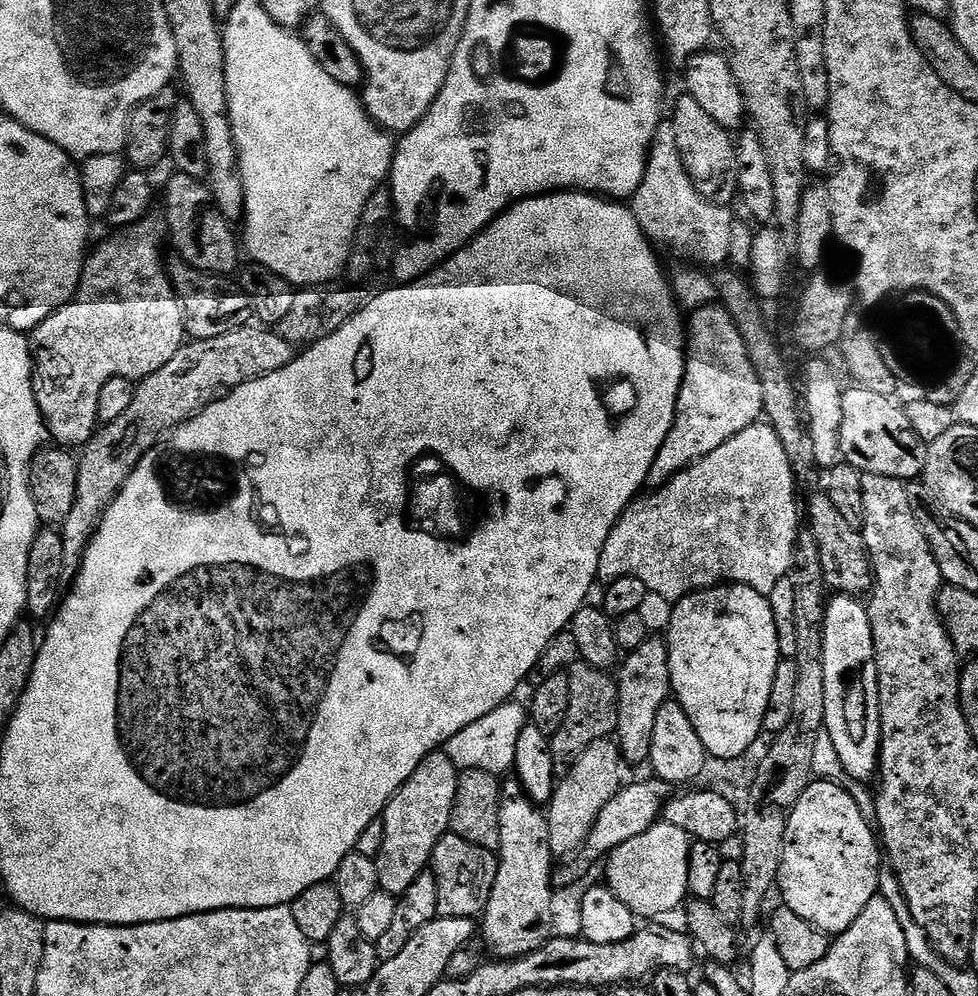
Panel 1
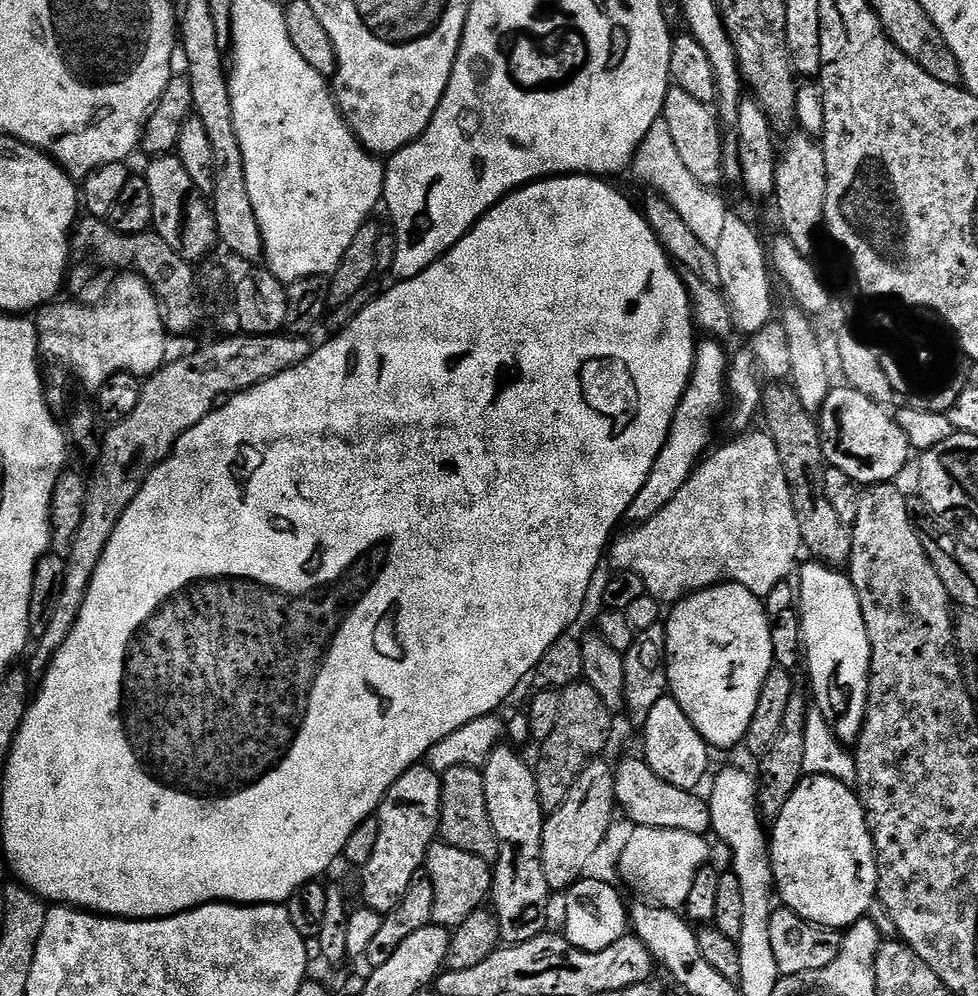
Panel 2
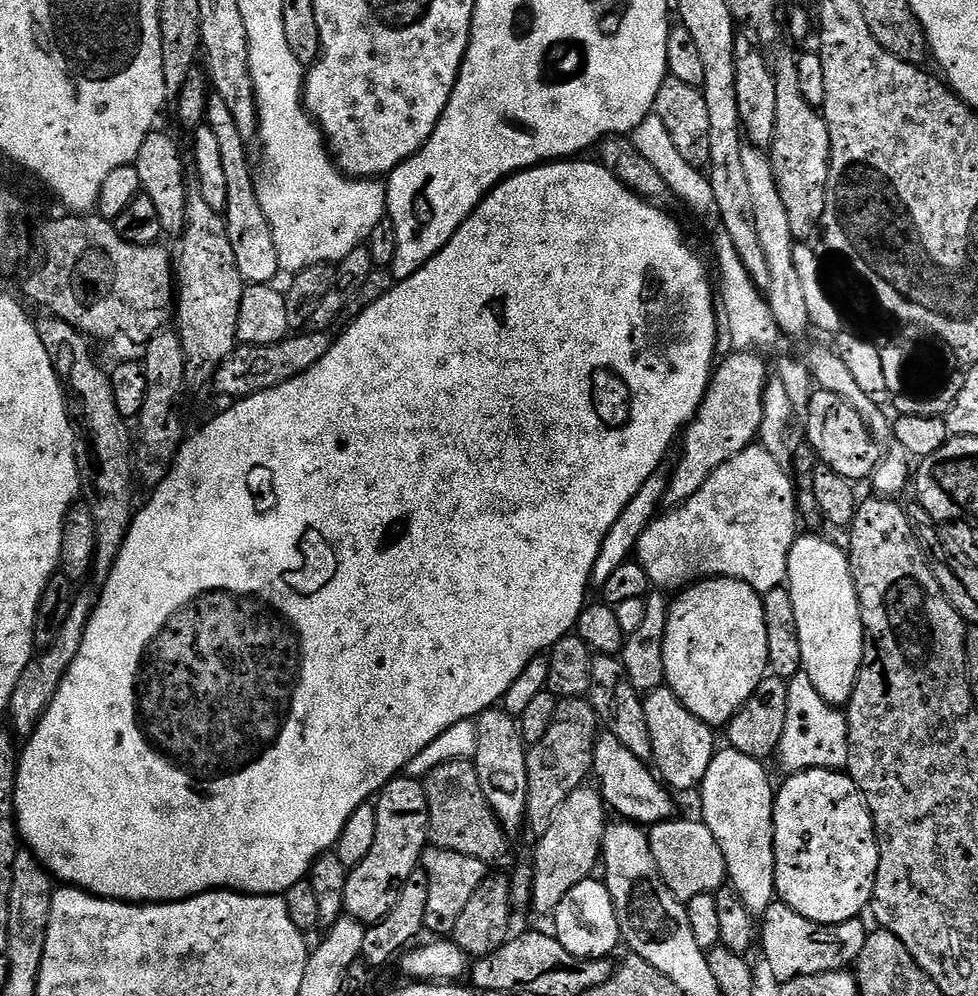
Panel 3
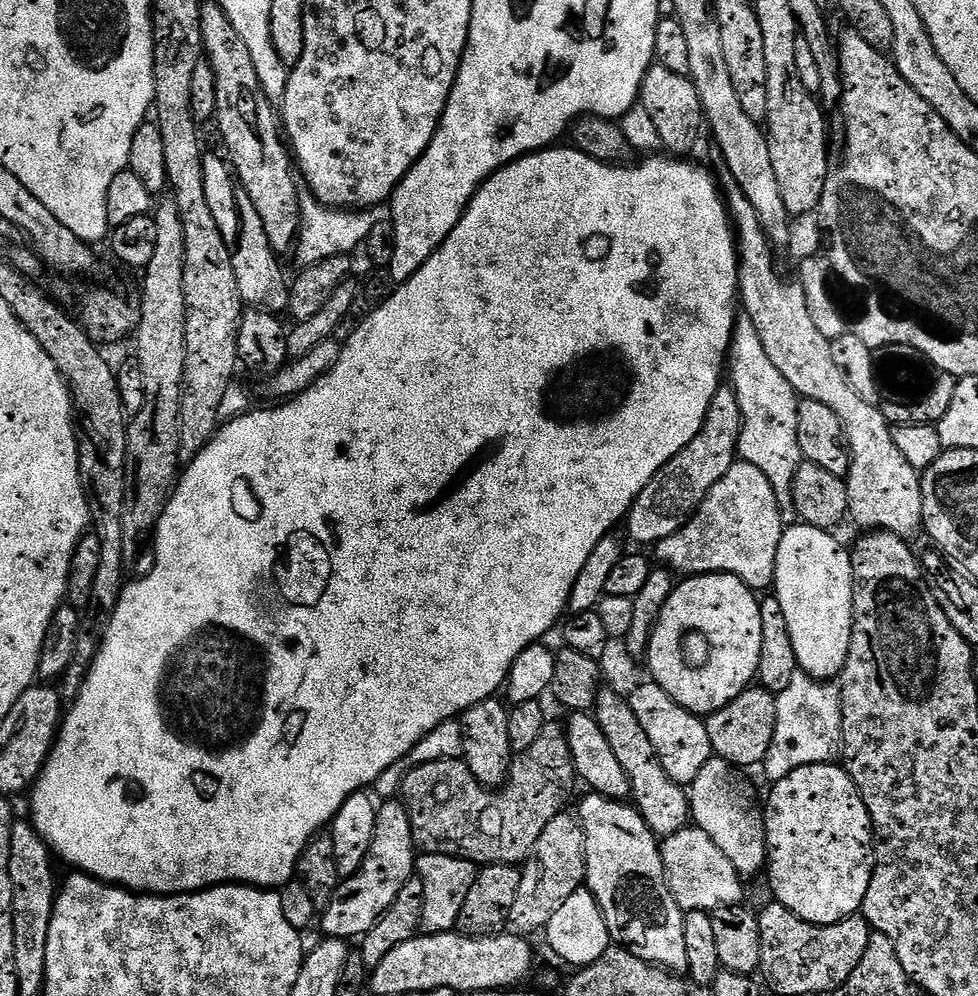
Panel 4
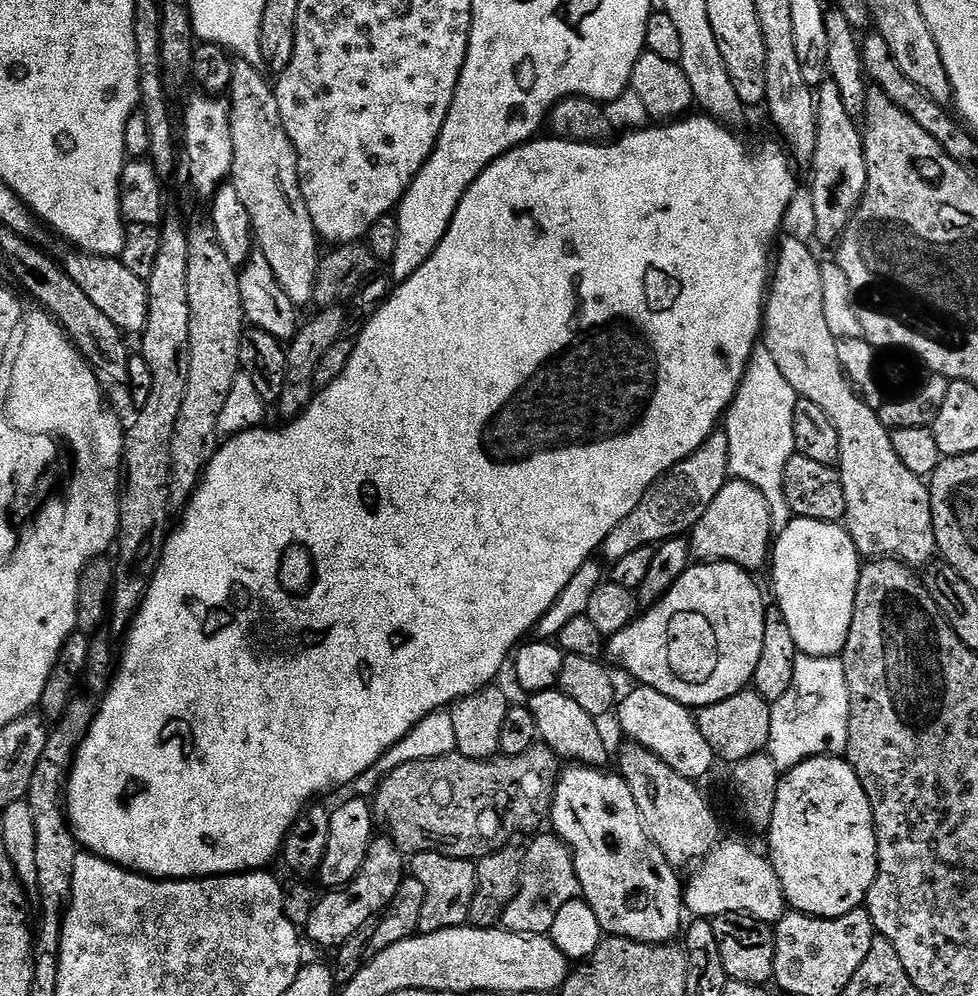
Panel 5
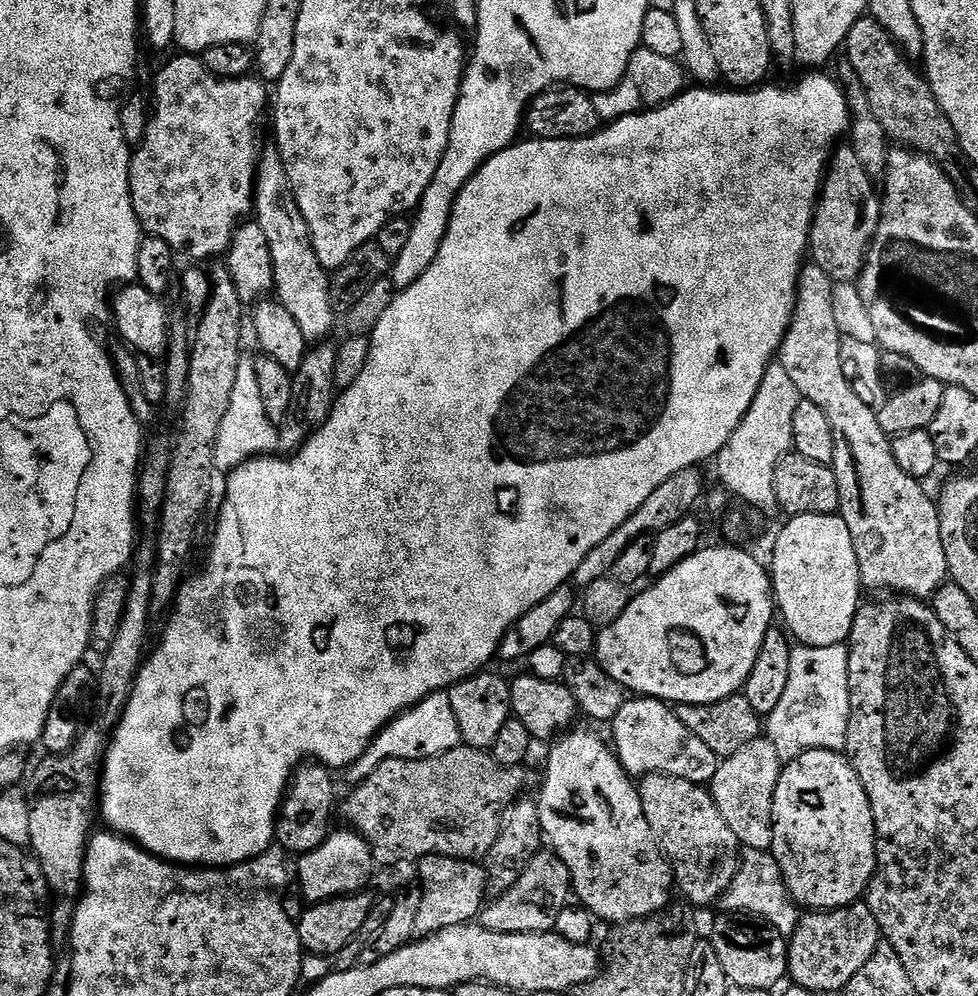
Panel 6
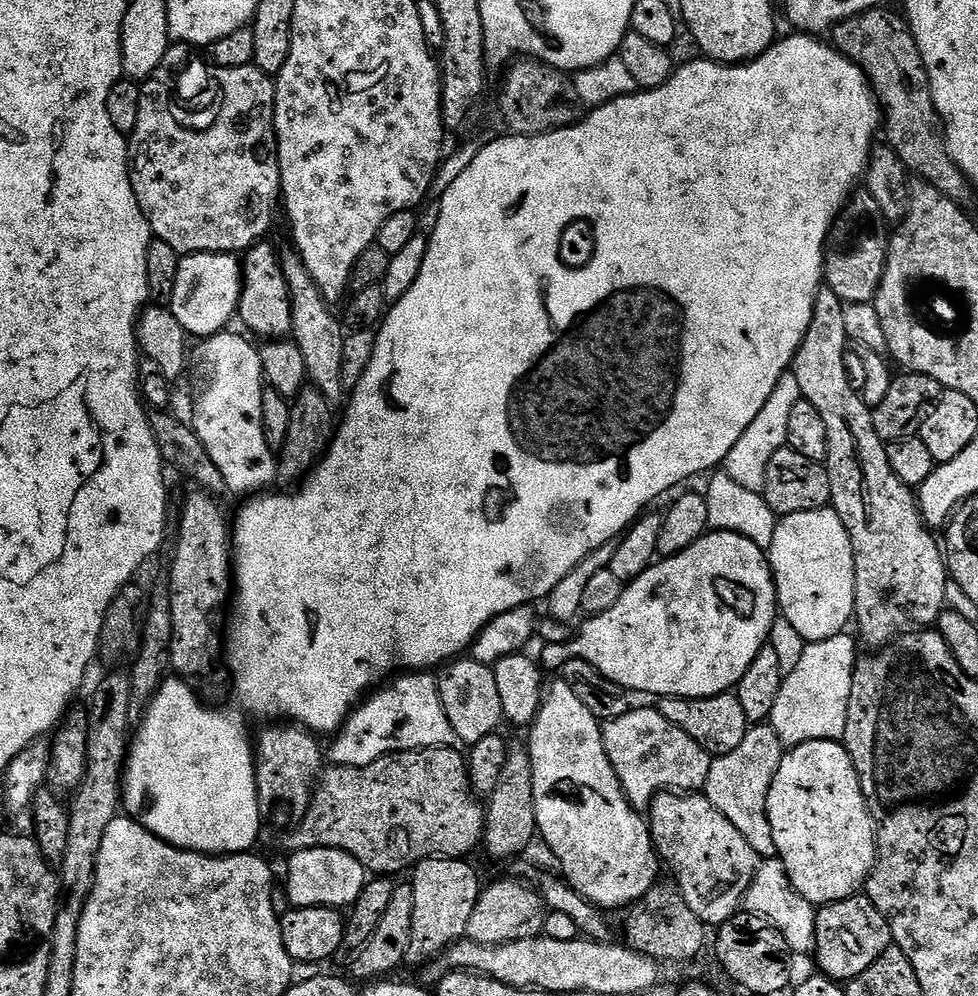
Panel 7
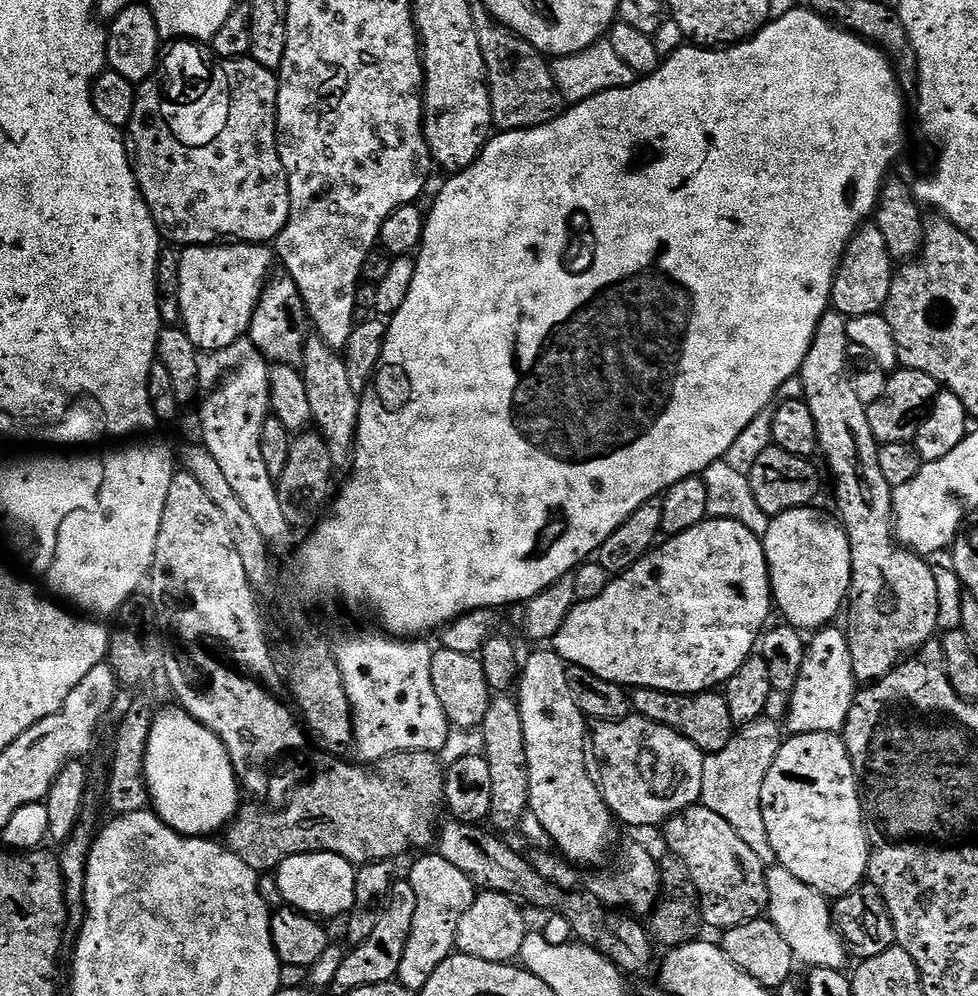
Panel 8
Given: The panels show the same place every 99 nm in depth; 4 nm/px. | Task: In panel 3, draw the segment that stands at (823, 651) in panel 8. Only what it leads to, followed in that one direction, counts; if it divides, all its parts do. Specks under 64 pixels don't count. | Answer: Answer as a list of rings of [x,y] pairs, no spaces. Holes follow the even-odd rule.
[[[801,670],[797,676],[788,681],[788,697],[786,698],[786,730],[782,730],[782,742],[778,749],[778,761],[785,768],[785,773],[805,772],[811,768],[831,768],[844,770],[848,766],[848,718],[837,705],[828,704],[818,690],[814,690],[814,682]]]

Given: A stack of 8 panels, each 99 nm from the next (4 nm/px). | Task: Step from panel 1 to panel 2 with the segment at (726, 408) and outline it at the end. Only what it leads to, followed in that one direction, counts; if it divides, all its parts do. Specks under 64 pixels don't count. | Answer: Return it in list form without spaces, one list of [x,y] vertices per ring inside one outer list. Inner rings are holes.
[[[704,338],[696,345],[696,357],[692,367],[692,377],[678,402],[678,410],[672,419],[670,434],[662,446],[662,454],[654,458],[654,470],[646,478],[642,490],[634,502],[630,502],[626,517],[629,525],[635,526],[654,518],[678,490],[692,477],[692,470],[700,463],[702,457],[709,451],[708,443],[712,440],[712,423],[720,411],[726,408],[726,381],[728,378],[729,353],[724,353],[725,345],[718,339]]]

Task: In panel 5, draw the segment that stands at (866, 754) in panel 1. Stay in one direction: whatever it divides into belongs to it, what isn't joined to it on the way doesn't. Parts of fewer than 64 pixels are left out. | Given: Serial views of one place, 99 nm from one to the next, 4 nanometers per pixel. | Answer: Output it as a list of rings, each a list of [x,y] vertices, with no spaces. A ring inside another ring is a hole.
[[[793,518],[786,530],[777,535],[770,552],[772,584],[776,587],[775,603],[790,626],[797,653],[805,656],[840,656],[850,638],[851,619],[854,618],[855,591],[862,567],[862,557],[848,529],[839,523],[827,524],[817,520]]]

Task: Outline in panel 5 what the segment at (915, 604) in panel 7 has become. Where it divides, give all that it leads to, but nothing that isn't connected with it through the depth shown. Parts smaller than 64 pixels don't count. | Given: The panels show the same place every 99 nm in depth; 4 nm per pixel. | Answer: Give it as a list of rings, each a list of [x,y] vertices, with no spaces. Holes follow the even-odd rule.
[[[796,236],[779,237],[774,248],[774,267],[770,272],[770,287],[766,293],[762,348],[774,358],[783,377],[792,385],[799,399],[814,402],[831,420],[838,432],[840,458],[838,471],[846,493],[845,527],[864,558],[895,558],[909,566],[927,565],[937,555],[936,536],[932,532],[932,507],[927,483],[898,460],[888,428],[882,426],[877,409],[866,406],[848,383],[838,362],[837,337],[830,334],[826,316],[822,314],[821,261]]]

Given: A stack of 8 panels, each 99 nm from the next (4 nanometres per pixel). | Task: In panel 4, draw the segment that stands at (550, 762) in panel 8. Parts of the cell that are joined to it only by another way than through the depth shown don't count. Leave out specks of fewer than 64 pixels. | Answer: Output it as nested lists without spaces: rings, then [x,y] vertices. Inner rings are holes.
[[[588,794],[580,804],[578,816],[583,823],[586,838],[586,886],[600,902],[613,941],[646,962],[659,964],[669,972],[683,973],[682,970],[689,967],[684,925],[686,913],[676,900],[672,887],[668,885],[668,875],[664,869],[664,860],[660,857],[656,833],[648,829],[648,823],[640,817],[631,803],[610,800],[599,794]]]

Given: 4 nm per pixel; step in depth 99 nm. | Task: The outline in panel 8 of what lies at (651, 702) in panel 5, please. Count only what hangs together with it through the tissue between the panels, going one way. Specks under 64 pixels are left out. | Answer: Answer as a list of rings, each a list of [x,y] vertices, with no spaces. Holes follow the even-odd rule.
[[[635,714],[624,720],[597,720],[590,728],[590,752],[598,769],[600,793],[621,825],[629,824],[632,828],[663,826],[671,816],[700,803],[705,753],[682,734],[658,722],[650,722]]]

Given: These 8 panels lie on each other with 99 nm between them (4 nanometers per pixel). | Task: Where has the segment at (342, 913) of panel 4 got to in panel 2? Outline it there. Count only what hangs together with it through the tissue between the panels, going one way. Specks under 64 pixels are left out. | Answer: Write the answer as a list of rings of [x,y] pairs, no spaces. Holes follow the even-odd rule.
[[[427,763],[415,764],[390,790],[385,794],[384,800],[380,803],[378,815],[375,817],[378,822],[378,843],[374,846],[374,854],[370,854],[370,862],[362,866],[364,872],[360,876],[360,896],[363,907],[374,910],[378,913],[386,913],[394,910],[398,902],[402,902],[402,894],[406,894],[410,881],[414,874],[425,867],[428,851],[432,844],[437,843],[440,831],[440,803],[442,802],[441,773],[429,768]]]

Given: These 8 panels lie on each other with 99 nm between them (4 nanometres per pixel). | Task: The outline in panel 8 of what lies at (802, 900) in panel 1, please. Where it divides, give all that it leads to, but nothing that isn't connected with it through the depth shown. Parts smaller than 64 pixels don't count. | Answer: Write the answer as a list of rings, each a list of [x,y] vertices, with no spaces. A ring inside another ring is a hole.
[[[823,732],[822,734],[789,735],[782,747],[778,750],[778,758],[774,758],[774,766],[770,766],[770,774],[766,774],[766,782],[762,782],[762,819],[766,822],[766,834],[770,834],[770,846],[774,846],[776,864],[790,870],[794,878],[806,882],[814,890],[821,892],[826,898],[839,898],[850,894],[855,888],[865,883],[868,874],[868,826],[864,819],[862,793],[856,779],[856,771],[852,765],[850,754],[846,750],[843,739],[837,733]]]

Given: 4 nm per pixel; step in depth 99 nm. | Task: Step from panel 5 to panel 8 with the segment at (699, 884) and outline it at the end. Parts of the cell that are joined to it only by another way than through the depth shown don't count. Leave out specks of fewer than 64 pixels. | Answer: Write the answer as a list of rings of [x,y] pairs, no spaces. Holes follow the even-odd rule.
[[[779,866],[767,869],[768,874],[768,906],[767,919],[786,938],[790,950],[795,954],[801,965],[808,964],[809,969],[814,968],[838,968],[847,969],[850,953],[840,934],[832,923],[832,910],[829,901],[818,890],[806,886],[790,874],[790,870]]]

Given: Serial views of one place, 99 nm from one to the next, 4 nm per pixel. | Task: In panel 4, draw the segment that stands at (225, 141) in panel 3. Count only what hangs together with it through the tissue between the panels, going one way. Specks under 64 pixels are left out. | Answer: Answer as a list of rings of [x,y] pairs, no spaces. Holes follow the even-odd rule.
[[[238,195],[238,210],[240,211],[240,233],[238,242],[232,248],[234,262],[234,278],[238,278],[238,290],[245,305],[254,308],[266,308],[269,312],[283,313],[288,306],[289,277],[284,277],[284,268],[280,265],[281,257],[270,244],[266,234],[266,225],[261,215],[254,208],[254,202],[248,195]]]

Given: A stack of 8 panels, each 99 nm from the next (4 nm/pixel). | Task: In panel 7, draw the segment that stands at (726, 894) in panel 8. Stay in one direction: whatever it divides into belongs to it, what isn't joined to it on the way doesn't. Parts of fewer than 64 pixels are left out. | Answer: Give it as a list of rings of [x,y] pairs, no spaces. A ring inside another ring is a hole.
[[[675,790],[671,792],[659,792],[652,799],[652,807],[647,809],[646,819],[648,829],[652,832],[652,843],[656,846],[656,854],[661,861],[672,871],[671,879],[680,892],[686,898],[686,904],[705,926],[719,926],[725,924],[741,911],[744,896],[748,887],[756,876],[758,857],[754,846],[714,810],[714,806],[703,794],[685,794]]]

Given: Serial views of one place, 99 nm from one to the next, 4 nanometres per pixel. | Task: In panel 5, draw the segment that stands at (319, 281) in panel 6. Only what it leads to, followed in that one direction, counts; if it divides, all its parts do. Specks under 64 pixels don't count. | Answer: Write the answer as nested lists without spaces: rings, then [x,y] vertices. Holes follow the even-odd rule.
[[[244,58],[237,59],[234,63],[234,78],[230,89],[230,132],[234,138],[234,162],[230,182],[234,190],[238,190],[238,195],[250,214],[252,233],[256,236],[255,247],[266,254],[266,262],[270,262],[270,270],[274,270],[274,278],[278,278],[278,286],[286,290],[290,302],[294,302],[297,309],[304,310],[304,307],[312,304],[314,298],[314,282],[322,259],[322,241],[316,235],[314,218],[310,218],[310,210],[306,207],[306,198],[302,194],[298,158],[290,142],[290,134],[286,134],[286,126],[282,126],[282,110],[278,110],[276,89],[270,80],[268,84],[269,77],[263,71],[260,73],[252,64],[255,63]]]

